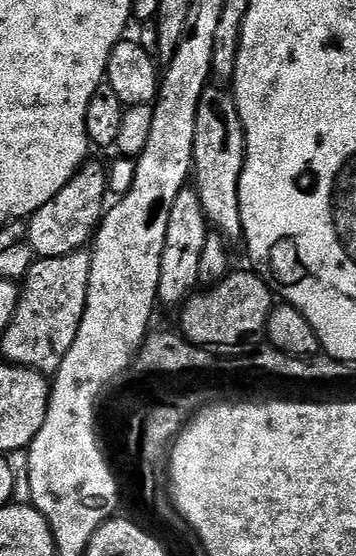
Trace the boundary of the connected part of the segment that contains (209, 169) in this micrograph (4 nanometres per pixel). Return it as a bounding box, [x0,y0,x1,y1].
[192,87,245,242]

